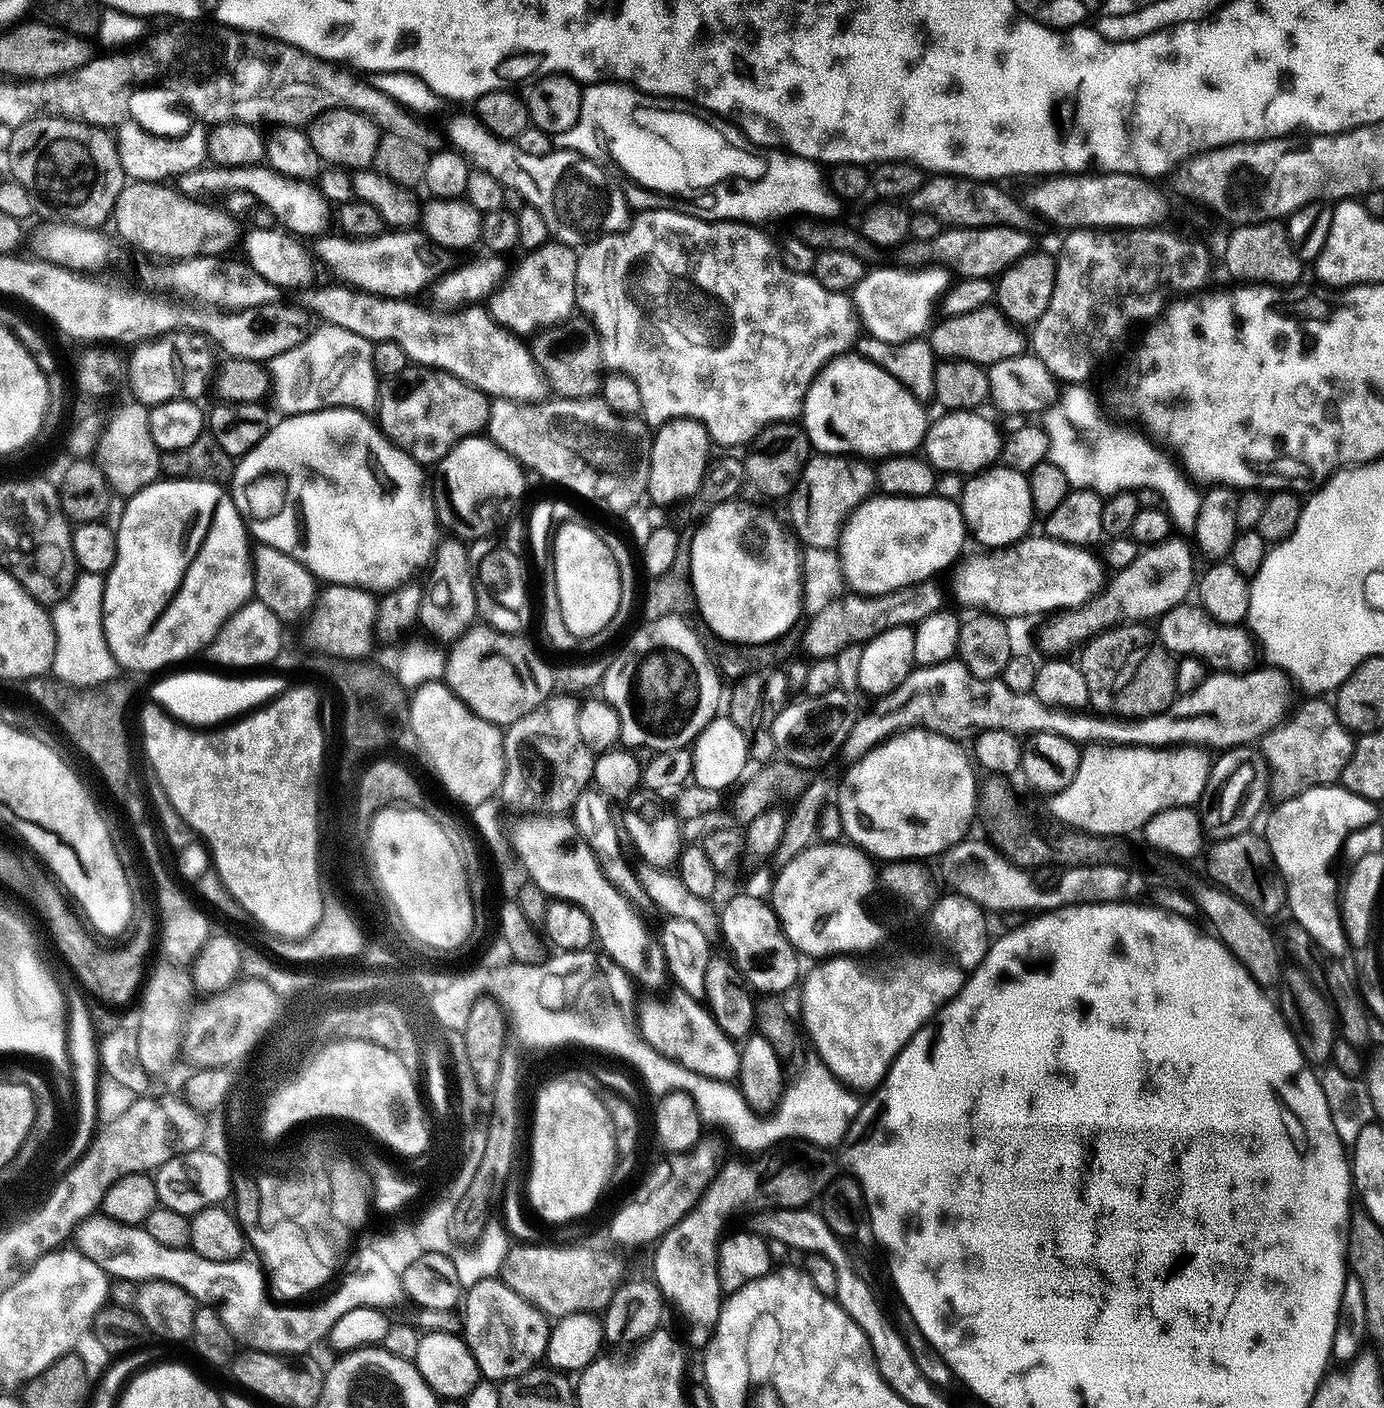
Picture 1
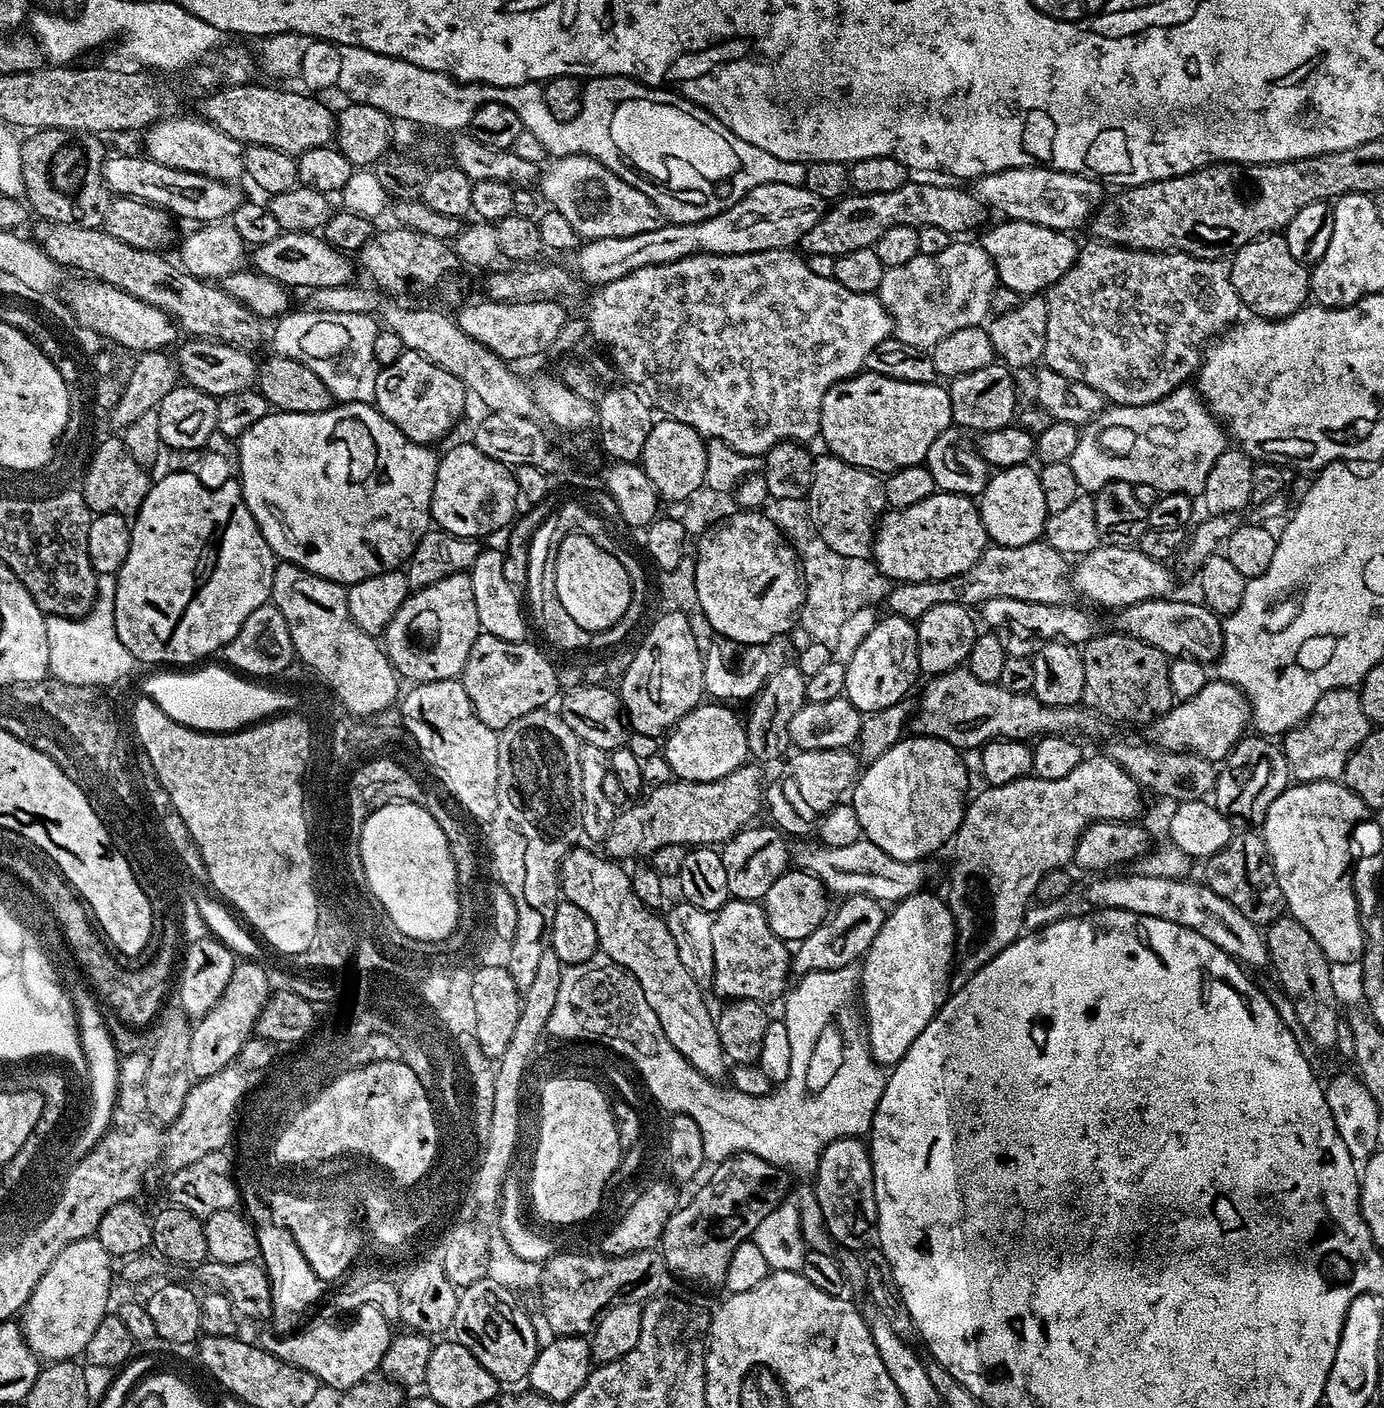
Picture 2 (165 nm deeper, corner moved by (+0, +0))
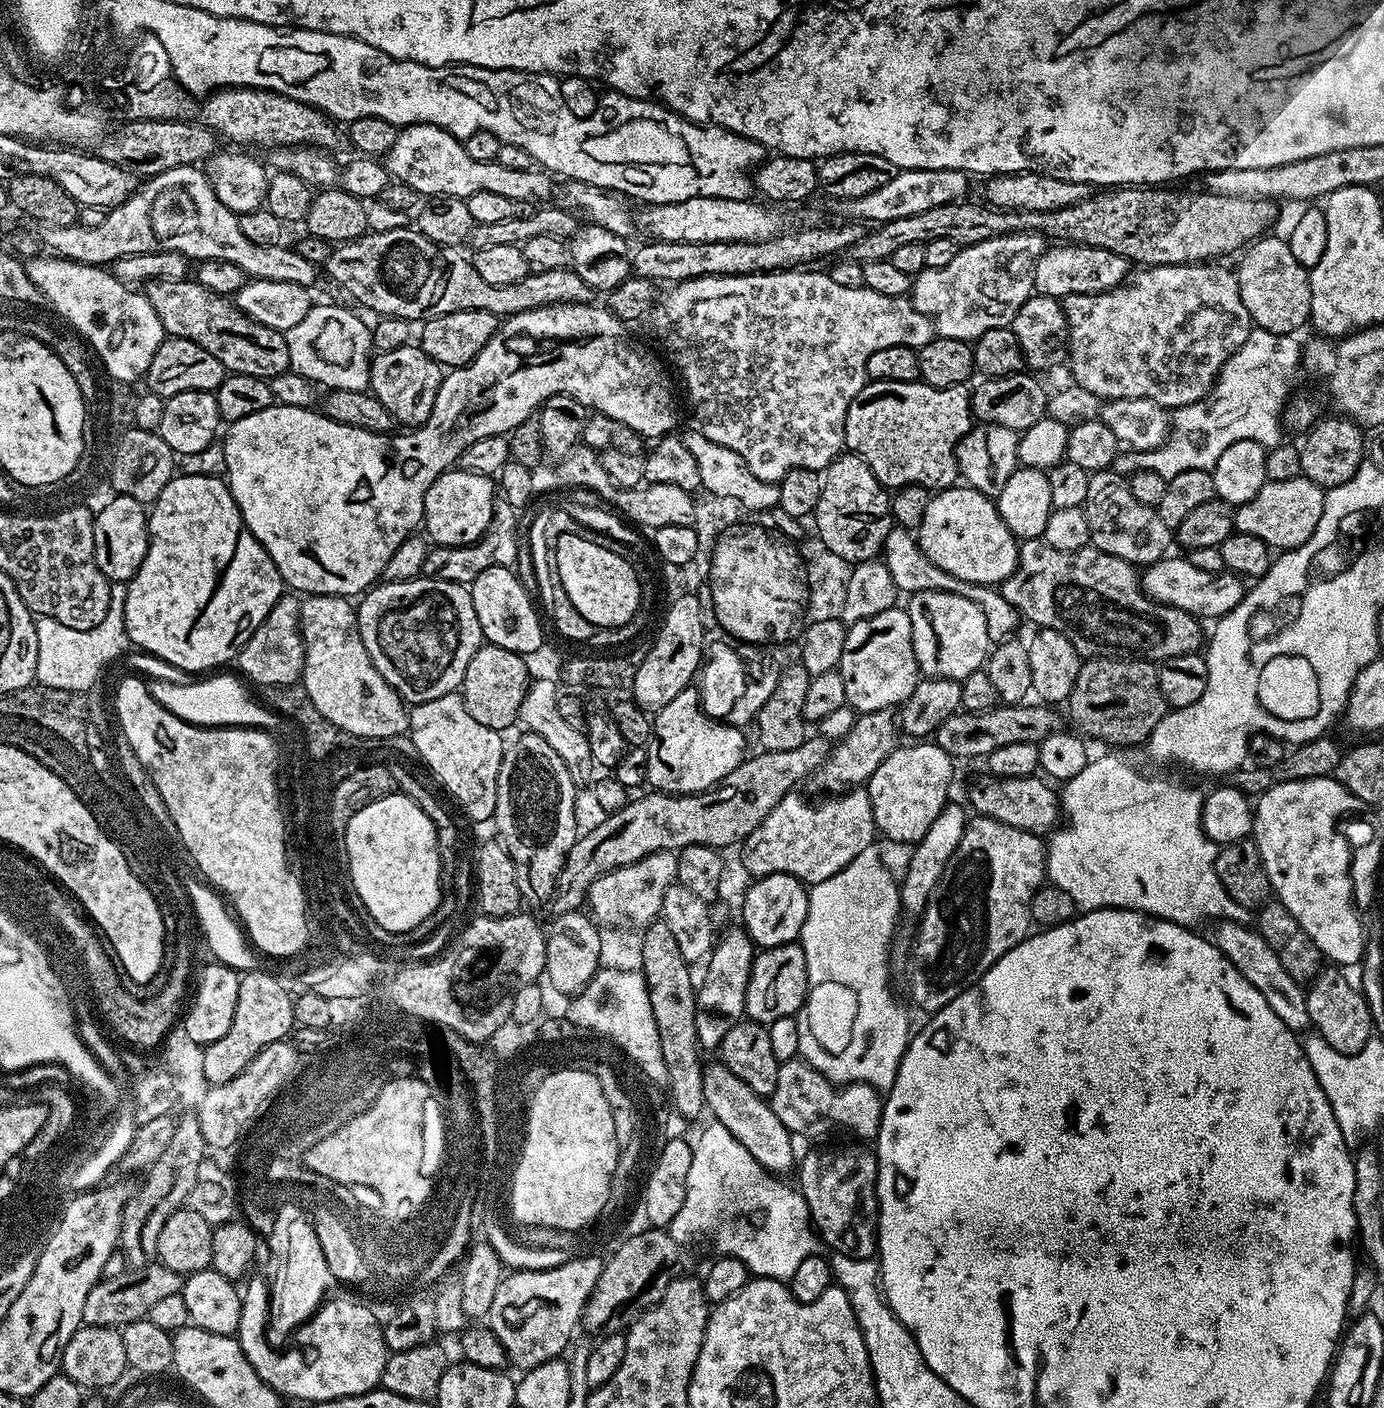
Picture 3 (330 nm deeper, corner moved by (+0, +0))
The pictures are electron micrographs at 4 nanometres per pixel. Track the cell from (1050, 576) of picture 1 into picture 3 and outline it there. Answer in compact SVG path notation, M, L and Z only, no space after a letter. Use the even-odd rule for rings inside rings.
M1175 554L1169 555L1163 560L1147 565L1140 576L1140 584L1144 592L1152 600L1159 604L1174 606L1178 610L1186 610L1186 614L1195 616L1201 621L1215 622L1221 616L1225 616L1238 602L1242 602L1246 591L1246 584L1241 577L1227 570L1222 572L1211 572L1210 570L1198 570L1187 560L1180 560Z

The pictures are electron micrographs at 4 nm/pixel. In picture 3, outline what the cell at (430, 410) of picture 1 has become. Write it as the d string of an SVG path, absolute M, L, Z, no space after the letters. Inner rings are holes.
M409 342L398 346L398 350L386 350L373 355L368 375L368 388L371 395L376 396L378 402L382 402L382 406L386 406L386 410L390 410L393 421L397 425L404 424L400 426L414 429L424 424L426 418L430 418L430 410L434 410L434 401L438 398L438 390L442 386L445 375L445 369L438 361L430 358L430 354L423 352L415 343Z

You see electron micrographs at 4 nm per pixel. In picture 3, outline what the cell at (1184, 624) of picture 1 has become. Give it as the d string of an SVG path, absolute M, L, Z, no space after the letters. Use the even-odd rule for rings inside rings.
M893 526L890 534L886 534L882 559L884 565L890 570L890 578L894 578L897 593L911 594L934 590L970 598L970 602L974 602L974 606L978 606L978 610L982 610L982 614L986 618L989 641L999 642L1009 639L1015 633L1012 631L1022 624L1020 613L1014 606L1010 606L1010 602L1006 602L1006 598L1002 598L999 587L966 582L962 578L954 578L954 574L946 574L946 570L942 570L942 566L934 566L934 562L930 562L930 558L926 558L926 554L920 549L919 539L909 529Z

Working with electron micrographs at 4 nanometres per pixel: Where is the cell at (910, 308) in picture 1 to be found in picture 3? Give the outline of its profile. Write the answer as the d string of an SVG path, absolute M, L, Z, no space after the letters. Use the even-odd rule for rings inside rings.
M1011 232L998 238L990 238L986 242L961 247L949 265L924 268L919 275L913 277L910 293L912 305L919 313L933 319L933 331L937 335L975 342L979 336L986 334L986 330L1009 327L1022 302L1034 295L1032 270L1045 247L1045 237L1038 232Z

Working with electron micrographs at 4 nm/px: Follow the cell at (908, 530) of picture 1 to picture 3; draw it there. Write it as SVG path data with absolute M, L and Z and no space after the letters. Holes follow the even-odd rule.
M967 486L942 488L933 495L920 523L918 539L920 549L934 566L975 584L1000 585L1014 574L1020 557L1018 538L1002 522L995 499Z

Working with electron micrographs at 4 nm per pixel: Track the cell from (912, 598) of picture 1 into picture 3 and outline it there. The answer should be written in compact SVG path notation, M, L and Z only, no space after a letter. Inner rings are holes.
M1043 539L1026 540L1020 544L1020 557L1014 574L998 585L1002 598L1010 602L1025 621L1037 629L1049 628L1066 634L1076 651L1084 658L1124 657L1134 660L1163 662L1178 654L1200 652L1206 640L1201 621L1174 606L1159 604L1144 592L1137 569L1122 558L1114 558L1102 550L1086 547L1073 552L1054 550Z

